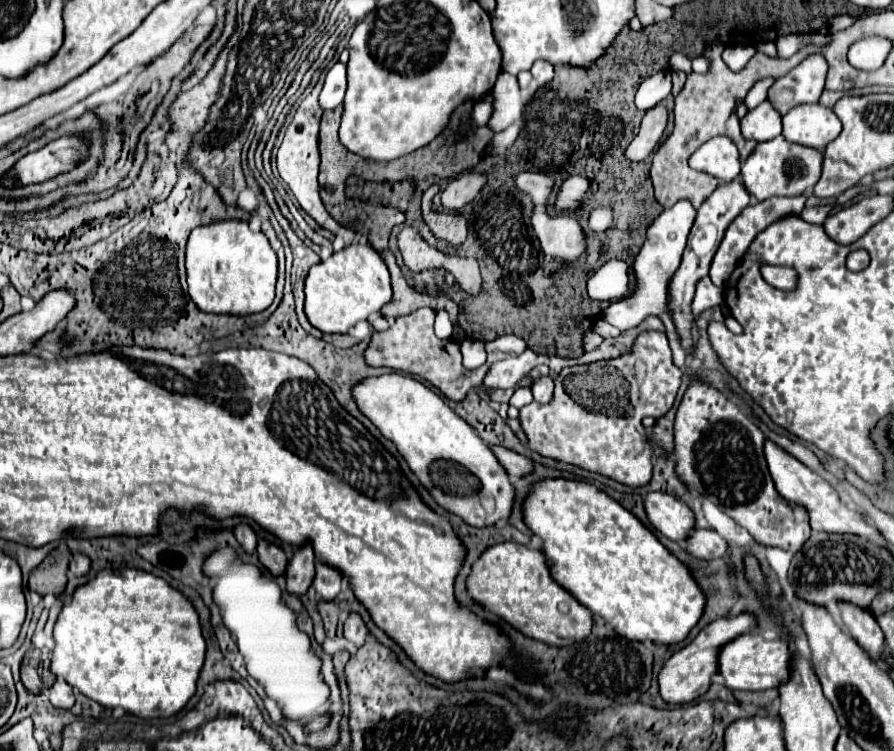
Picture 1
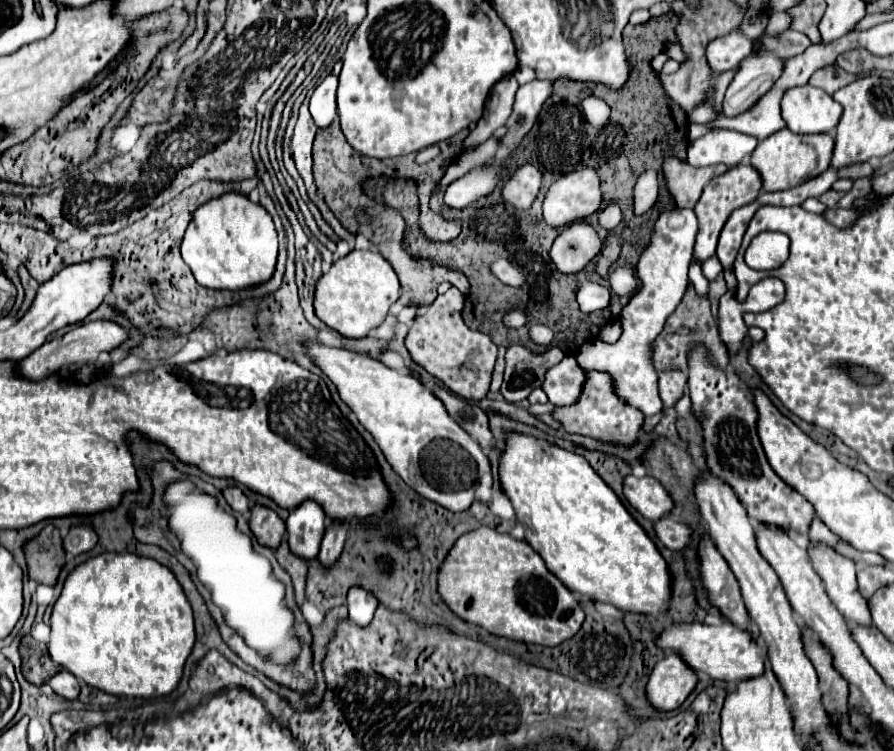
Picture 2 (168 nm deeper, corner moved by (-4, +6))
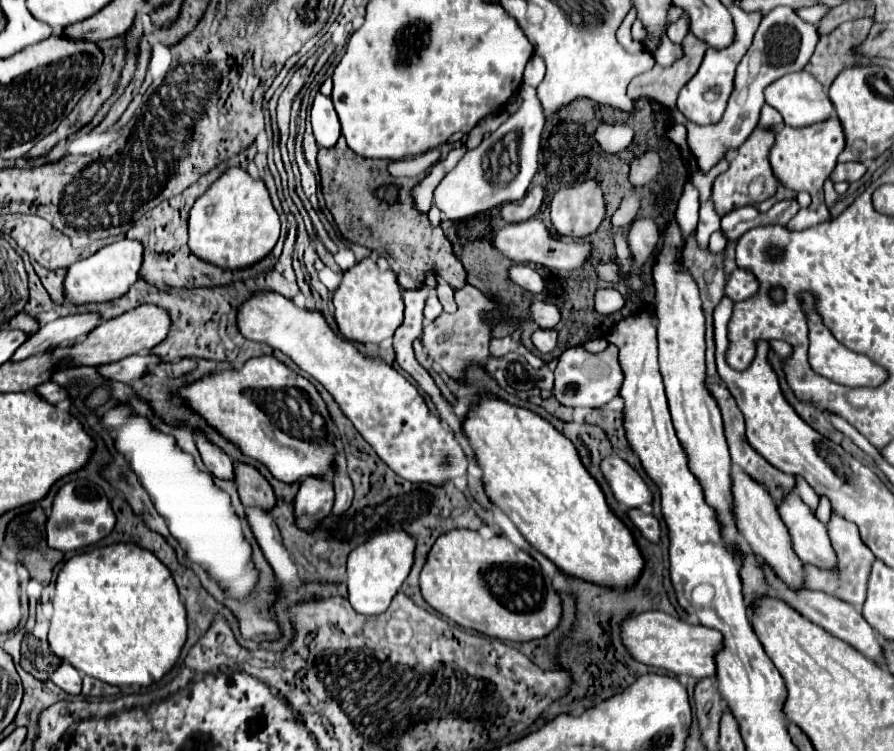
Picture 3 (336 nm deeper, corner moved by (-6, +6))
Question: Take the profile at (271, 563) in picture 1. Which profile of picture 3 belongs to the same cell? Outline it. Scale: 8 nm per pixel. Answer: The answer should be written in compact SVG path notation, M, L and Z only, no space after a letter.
M240 465L236 469L236 483L244 507L258 507L262 511L268 511L276 505L276 497L270 483L254 467Z

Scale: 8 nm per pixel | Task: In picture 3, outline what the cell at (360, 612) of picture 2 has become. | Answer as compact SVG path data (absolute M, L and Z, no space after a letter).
M386 531L370 537L348 555L348 599L356 613L380 615L388 609L392 597L402 587L414 561L414 539L404 531Z

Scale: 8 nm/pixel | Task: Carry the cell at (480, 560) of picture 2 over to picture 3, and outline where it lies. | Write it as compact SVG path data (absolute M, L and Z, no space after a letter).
M470 529L448 531L428 553L428 561L420 573L420 589L430 607L460 627L502 641L534 641L550 635L562 621L562 599L552 583L544 577L540 563L510 543L506 537L484 539L478 531Z

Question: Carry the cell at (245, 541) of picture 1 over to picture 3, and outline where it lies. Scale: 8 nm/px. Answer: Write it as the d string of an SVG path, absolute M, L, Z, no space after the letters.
M196 433L196 445L202 455L204 465L208 467L208 471L214 477L224 479L224 481L234 481L234 465L226 453L222 453L218 447L214 447L202 433Z

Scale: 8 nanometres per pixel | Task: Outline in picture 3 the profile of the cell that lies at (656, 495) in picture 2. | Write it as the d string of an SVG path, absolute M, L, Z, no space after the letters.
M612 455L602 461L602 473L610 483L614 497L618 503L626 505L628 509L638 509L642 505L650 505L654 495L648 489L646 481L618 455Z

